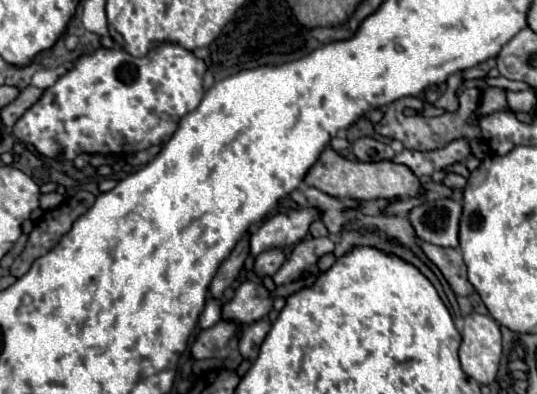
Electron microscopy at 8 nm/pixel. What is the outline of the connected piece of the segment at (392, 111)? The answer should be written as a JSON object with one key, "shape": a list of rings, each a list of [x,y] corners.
{"shape":[[[464,88],[464,92],[460,94],[460,108],[458,108],[458,112],[454,112],[454,114],[446,112],[446,114],[436,116],[436,118],[406,116],[406,114],[402,114],[402,110],[394,108],[394,104],[392,104],[392,106],[384,108],[384,118],[374,126],[374,130],[380,136],[392,138],[392,140],[400,140],[404,144],[404,148],[408,148],[408,150],[420,150],[420,152],[430,152],[430,150],[444,148],[444,146],[448,146],[450,142],[454,142],[458,138],[474,140],[474,138],[480,136],[480,128],[478,128],[478,124],[470,124],[470,118],[472,118],[472,114],[478,108],[478,100],[480,100],[480,90]]]}

